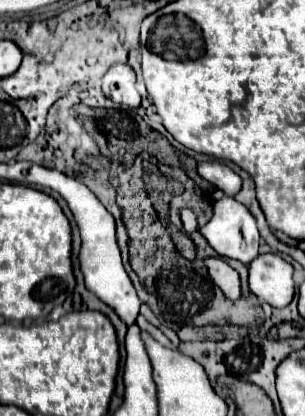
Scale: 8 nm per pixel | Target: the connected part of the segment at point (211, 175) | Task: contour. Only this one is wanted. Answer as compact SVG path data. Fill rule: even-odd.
M199 162L197 172L211 184L215 184L219 190L223 190L223 194L227 196L237 196L239 188L243 184L241 176L237 172L233 172L227 164L223 162Z

